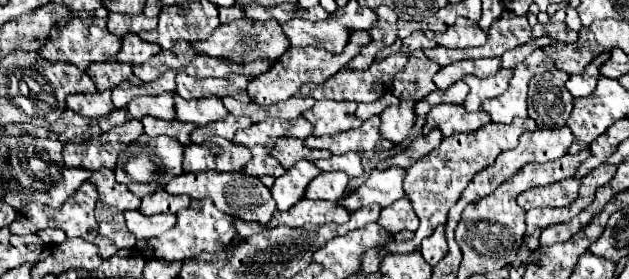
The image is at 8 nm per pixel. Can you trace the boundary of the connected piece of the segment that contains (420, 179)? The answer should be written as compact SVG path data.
M516 118L512 124L502 126L502 124L486 124L484 128L480 128L474 134L464 134L464 150L462 150L462 134L452 134L448 138L444 138L440 142L440 146L436 150L432 150L428 156L424 156L422 160L414 162L412 168L406 172L404 178L404 192L408 194L414 212L420 220L418 230L414 232L414 238L407 242L391 241L382 248L384 256L390 254L407 254L420 247L420 242L424 238L428 238L436 226L446 224L448 218L448 210L458 202L462 190L468 186L468 182L474 178L474 174L478 174L480 170L484 170L484 162L494 162L494 158L504 152L504 150L512 150L518 146L518 136L528 130L534 132L536 124L532 118Z

